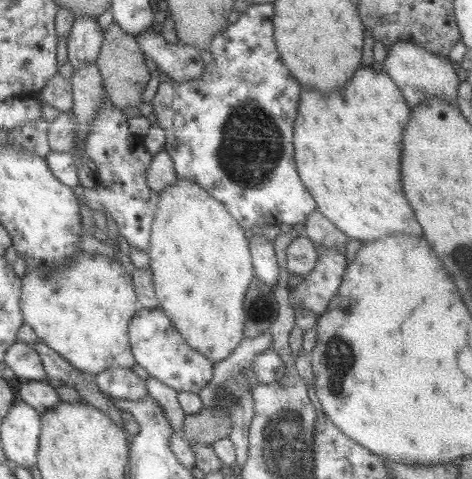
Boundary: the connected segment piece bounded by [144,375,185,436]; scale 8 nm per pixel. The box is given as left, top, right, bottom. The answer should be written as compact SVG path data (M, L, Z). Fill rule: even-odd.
M151 375L144 382L145 388L147 388L147 395L161 405L161 409L163 409L163 413L165 413L165 417L167 417L167 421L169 421L173 432L179 433L179 436L183 436L181 425L183 425L185 414L177 400L178 392L151 377Z

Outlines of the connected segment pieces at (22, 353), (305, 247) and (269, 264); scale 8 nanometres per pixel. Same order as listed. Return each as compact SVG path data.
M16 340L5 352L4 363L14 372L14 376L26 378L29 381L48 382L40 357L31 346L22 343L20 340Z
M304 234L297 236L285 250L284 265L289 275L305 277L316 264L319 251Z
M253 235L248 240L248 250L254 268L254 277L273 290L278 280L279 265L272 242L263 235Z

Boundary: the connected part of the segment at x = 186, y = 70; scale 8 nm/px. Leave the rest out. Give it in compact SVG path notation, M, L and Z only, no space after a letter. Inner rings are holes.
M149 27L135 38L145 56L149 56L156 64L156 68L164 72L169 78L183 83L193 81L203 73L205 64L199 57L199 49L187 43L167 43L160 32L155 33Z

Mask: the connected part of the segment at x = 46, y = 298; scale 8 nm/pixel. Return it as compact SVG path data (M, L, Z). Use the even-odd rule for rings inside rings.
M79 253L64 265L53 265L51 270L29 269L21 277L21 318L35 332L48 348L57 352L71 366L89 375L97 374L111 367L131 369L134 359L130 352L127 325L137 312L139 305L133 291L130 275L119 261L104 255L90 256Z

